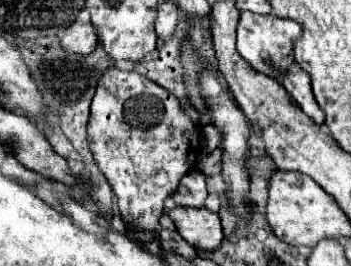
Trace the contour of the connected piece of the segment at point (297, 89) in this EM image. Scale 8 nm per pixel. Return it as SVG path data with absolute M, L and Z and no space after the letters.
M293 64L291 70L287 70L287 74L283 78L283 88L297 102L297 106L301 106L301 110L305 110L305 114L309 114L309 118L313 118L317 124L323 124L325 114L321 114L321 108L317 106L317 102L313 98L311 76L303 68Z

